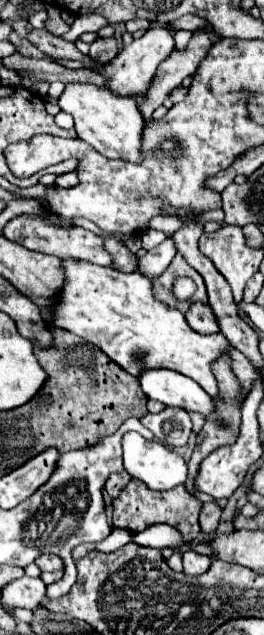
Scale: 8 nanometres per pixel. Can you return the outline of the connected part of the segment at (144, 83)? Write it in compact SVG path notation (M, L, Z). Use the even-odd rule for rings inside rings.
M150 28L142 38L134 40L130 46L124 46L118 56L114 60L110 60L106 66L98 68L94 64L83 64L79 61L68 61L68 60L56 60L59 64L69 69L88 68L96 70L98 74L102 74L106 78L106 86L110 92L118 94L118 96L140 96L144 98L148 88L150 88L150 82L154 80L154 74L156 74L156 68L160 66L160 62L174 50L174 36L168 28Z

